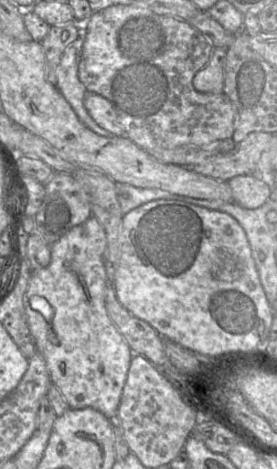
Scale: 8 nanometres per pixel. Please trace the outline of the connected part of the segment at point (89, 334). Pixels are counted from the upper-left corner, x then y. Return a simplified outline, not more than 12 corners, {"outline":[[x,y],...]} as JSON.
{"outline":[[93,217],[51,245],[23,298],[71,409],[116,420],[134,355],[105,308]]}

